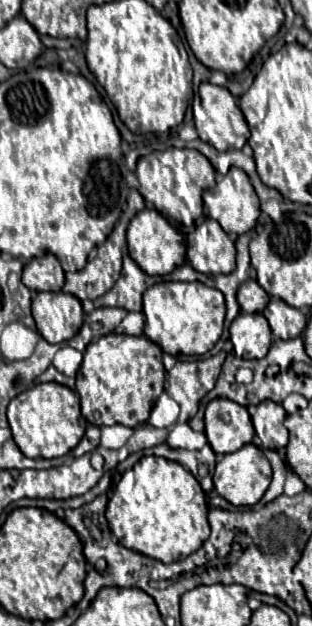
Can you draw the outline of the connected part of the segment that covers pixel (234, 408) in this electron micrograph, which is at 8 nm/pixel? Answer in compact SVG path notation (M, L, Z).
M213 399L205 409L205 435L217 455L227 455L253 441L247 409L229 399Z

